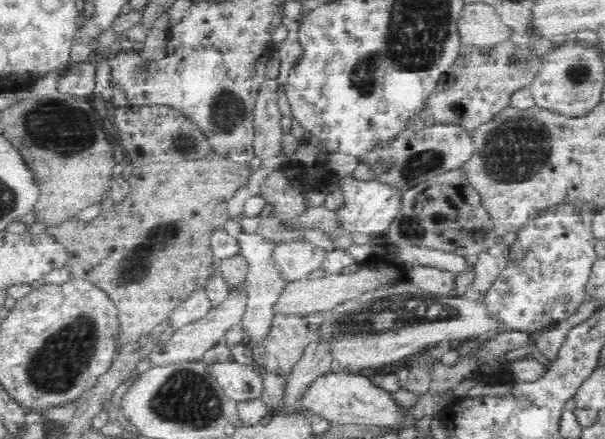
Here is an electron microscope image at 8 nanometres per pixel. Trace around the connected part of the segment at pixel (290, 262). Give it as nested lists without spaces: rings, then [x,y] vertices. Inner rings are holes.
[[[295,236],[291,242],[275,244],[272,265],[281,280],[293,282],[306,279],[313,271],[321,271],[327,250]]]

